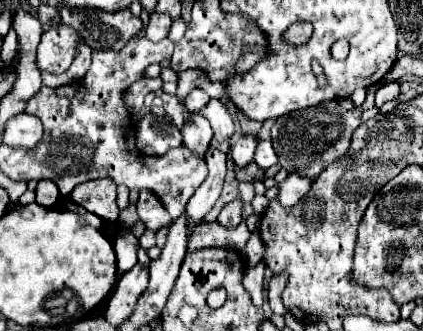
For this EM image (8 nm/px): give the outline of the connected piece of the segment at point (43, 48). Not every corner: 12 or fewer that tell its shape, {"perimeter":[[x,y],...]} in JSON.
{"perimeter":[[51,25],[37,47],[37,65],[65,73],[83,43],[69,25]]}

